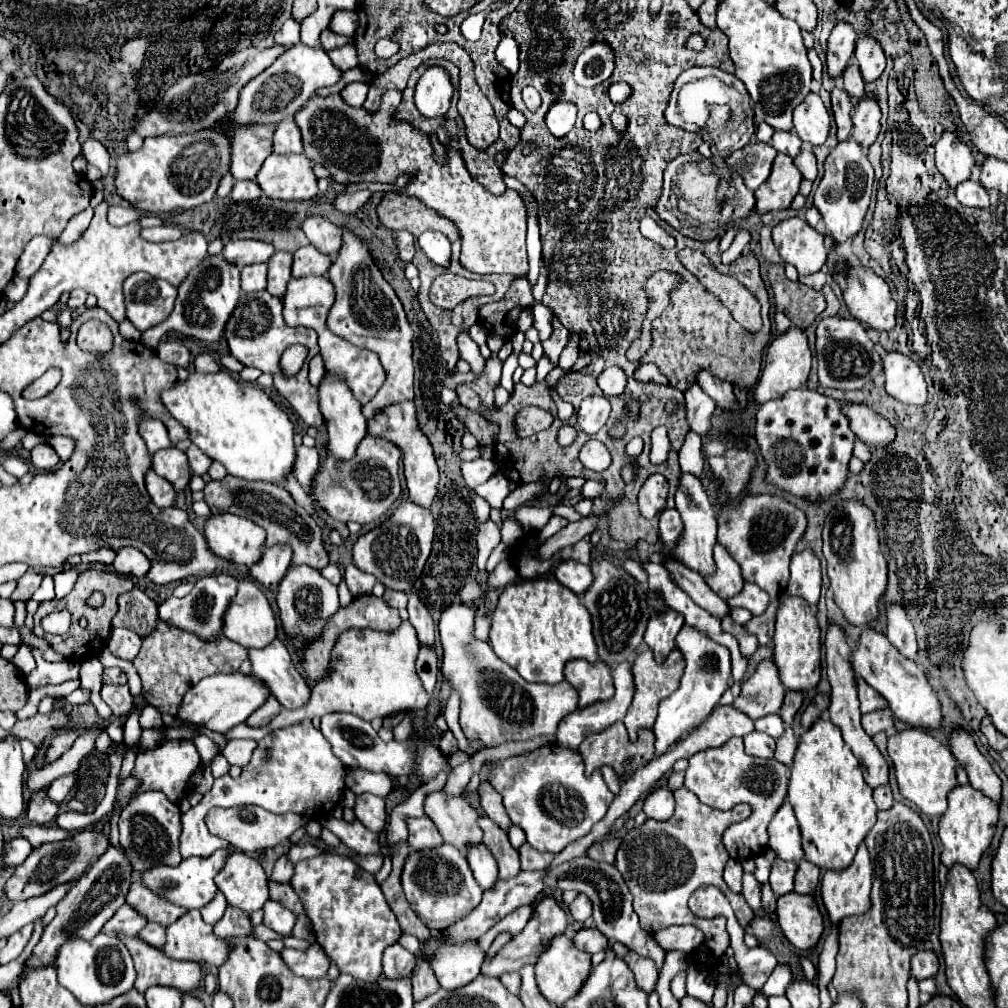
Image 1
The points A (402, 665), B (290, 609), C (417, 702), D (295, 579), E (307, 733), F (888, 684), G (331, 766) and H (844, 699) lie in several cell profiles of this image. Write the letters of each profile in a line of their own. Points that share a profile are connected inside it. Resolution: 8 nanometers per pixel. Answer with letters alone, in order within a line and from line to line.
A C
B D
E G
F
H

